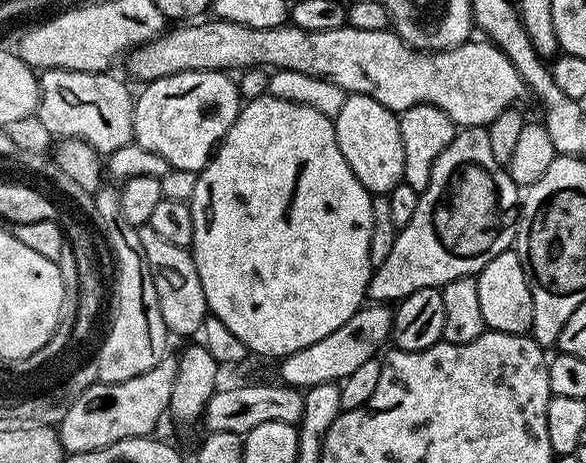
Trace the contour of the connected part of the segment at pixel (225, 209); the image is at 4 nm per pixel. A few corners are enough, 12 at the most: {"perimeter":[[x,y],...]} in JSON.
{"perimeter":[[245,101],[199,171],[211,317],[287,356],[365,305],[335,121]]}

